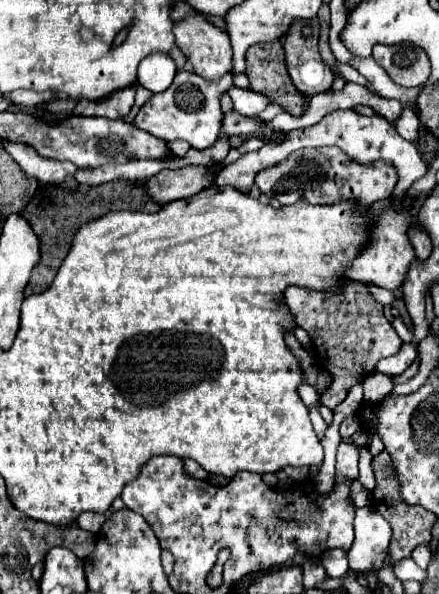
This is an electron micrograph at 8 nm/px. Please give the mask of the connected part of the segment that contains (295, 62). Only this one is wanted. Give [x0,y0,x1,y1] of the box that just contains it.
[284,19,334,97]

